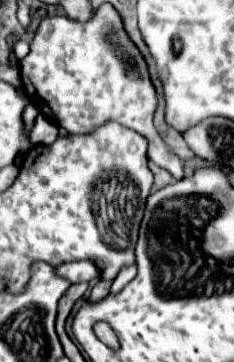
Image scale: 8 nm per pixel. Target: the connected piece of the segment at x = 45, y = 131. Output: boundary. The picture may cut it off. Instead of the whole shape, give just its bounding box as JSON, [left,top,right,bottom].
[30,114,58,144]

